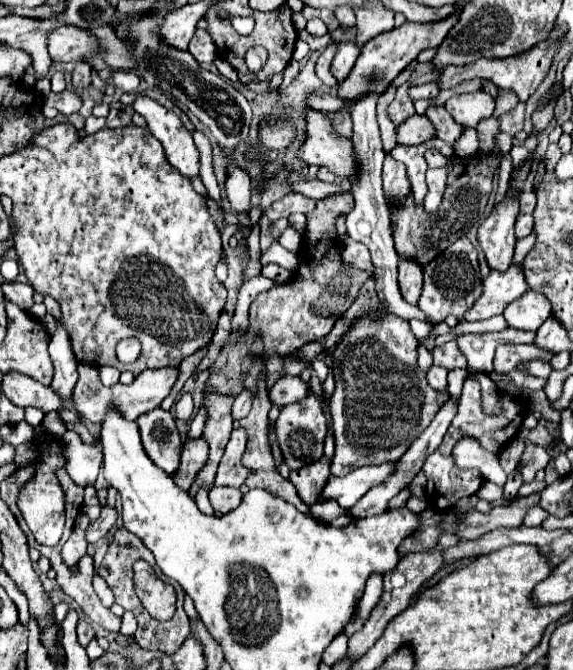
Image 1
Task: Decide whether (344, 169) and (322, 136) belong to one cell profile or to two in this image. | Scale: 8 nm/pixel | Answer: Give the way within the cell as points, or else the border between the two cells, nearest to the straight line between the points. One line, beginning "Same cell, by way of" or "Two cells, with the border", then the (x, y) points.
Same cell, by way of (334, 151)

